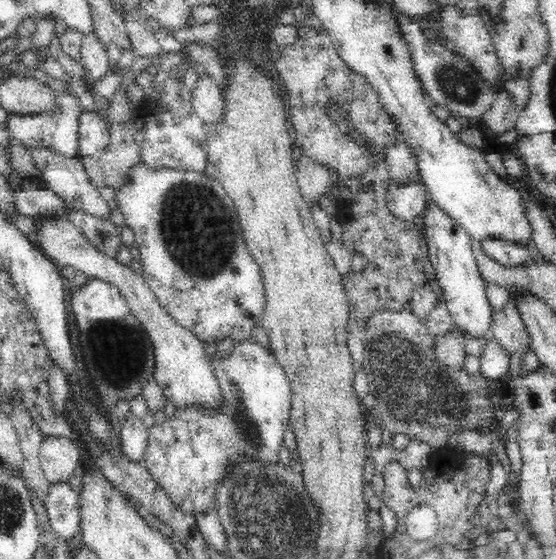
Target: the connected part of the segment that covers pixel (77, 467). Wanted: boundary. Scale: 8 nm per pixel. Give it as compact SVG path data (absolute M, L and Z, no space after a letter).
M46 436L39 458L45 479L52 485L75 482L84 464L79 458L79 446L65 436Z

